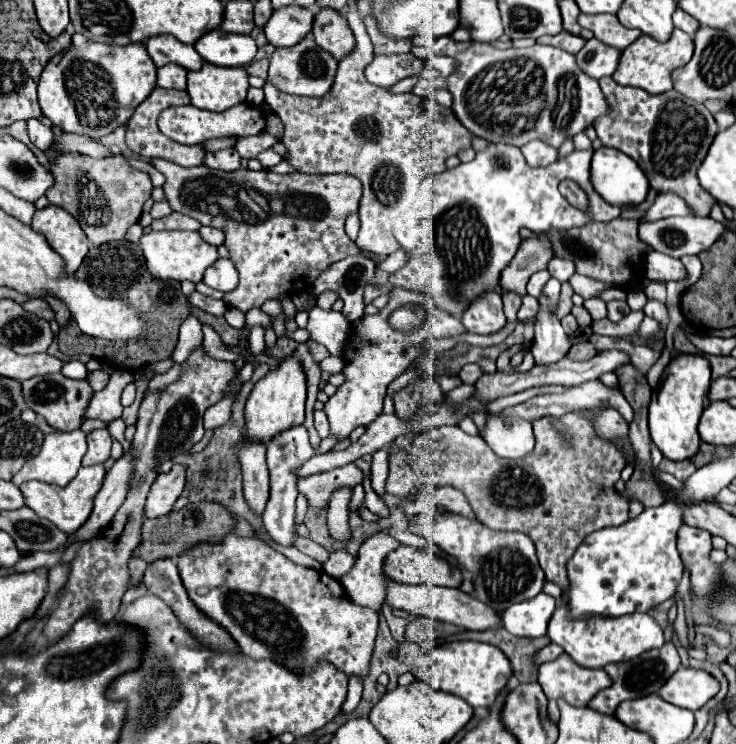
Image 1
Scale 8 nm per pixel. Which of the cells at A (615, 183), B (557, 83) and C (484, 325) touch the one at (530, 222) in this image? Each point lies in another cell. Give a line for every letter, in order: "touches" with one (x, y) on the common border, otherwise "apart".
A: touches (595, 189)
B: touches (505, 142)
C: touches (475, 300)

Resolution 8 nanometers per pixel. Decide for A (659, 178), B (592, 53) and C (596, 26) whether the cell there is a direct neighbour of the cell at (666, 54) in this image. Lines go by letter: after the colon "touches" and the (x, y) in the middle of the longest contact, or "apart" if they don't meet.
A: touches (639, 87)
B: touches (618, 64)
C: touches (631, 42)

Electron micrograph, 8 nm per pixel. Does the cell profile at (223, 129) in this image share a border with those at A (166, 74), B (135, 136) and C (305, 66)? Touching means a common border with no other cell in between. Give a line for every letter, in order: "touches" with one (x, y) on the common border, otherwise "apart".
A: apart
B: touches (170, 137)
C: apart

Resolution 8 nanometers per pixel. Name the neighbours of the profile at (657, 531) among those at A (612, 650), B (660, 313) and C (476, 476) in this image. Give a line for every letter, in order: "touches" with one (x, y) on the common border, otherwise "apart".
A: touches (597, 616)
B: apart
C: touches (581, 542)

